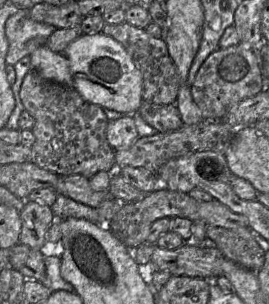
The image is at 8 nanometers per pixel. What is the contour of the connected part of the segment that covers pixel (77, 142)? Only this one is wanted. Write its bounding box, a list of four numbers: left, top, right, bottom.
[20,70,115,179]

